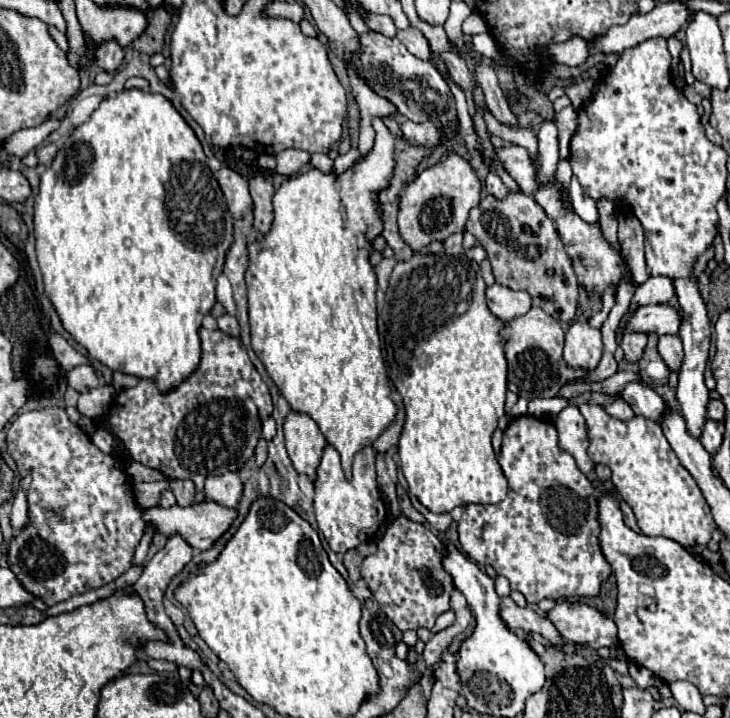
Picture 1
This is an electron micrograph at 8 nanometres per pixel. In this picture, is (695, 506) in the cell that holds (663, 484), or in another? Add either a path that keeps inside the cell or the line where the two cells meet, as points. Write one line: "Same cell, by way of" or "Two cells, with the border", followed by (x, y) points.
Same cell, by way of (689, 503)

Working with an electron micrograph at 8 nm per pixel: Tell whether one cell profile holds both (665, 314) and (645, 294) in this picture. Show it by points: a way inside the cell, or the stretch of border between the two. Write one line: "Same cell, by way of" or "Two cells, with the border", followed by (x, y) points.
Two cells, with the border (624, 332), (627, 323), (637, 313), (639, 307), (650, 304), (667, 304)

